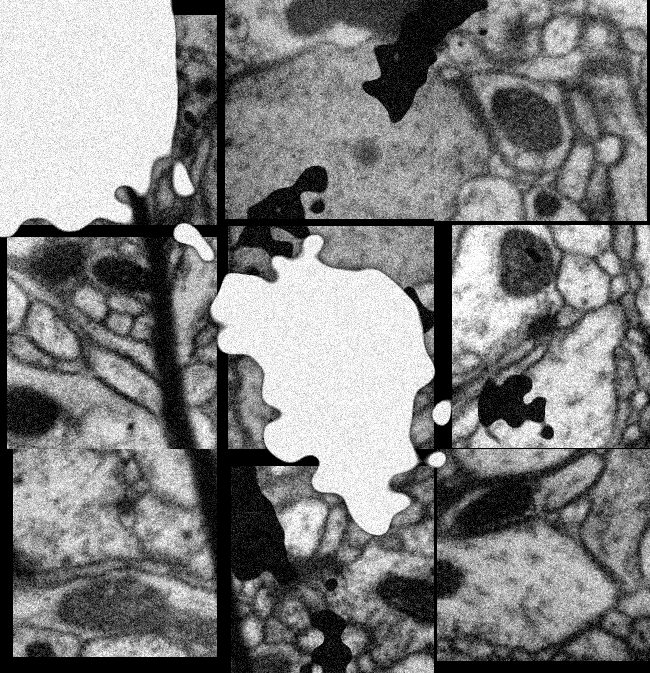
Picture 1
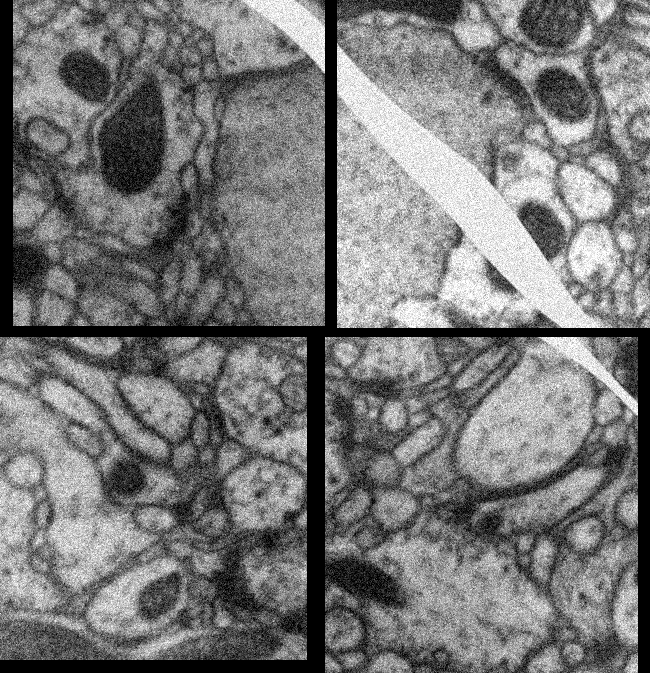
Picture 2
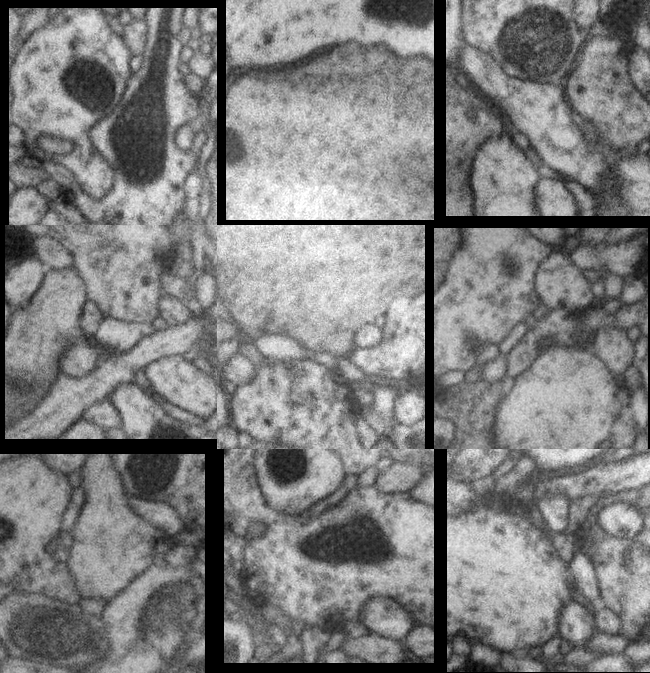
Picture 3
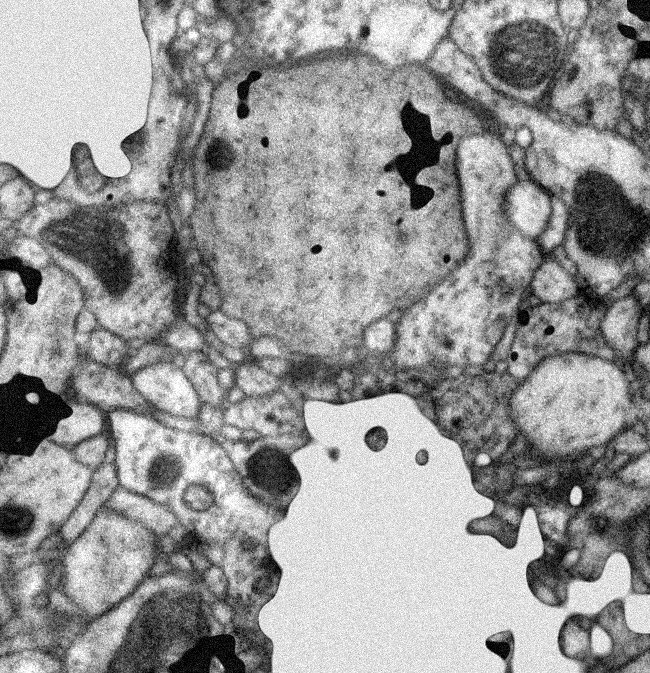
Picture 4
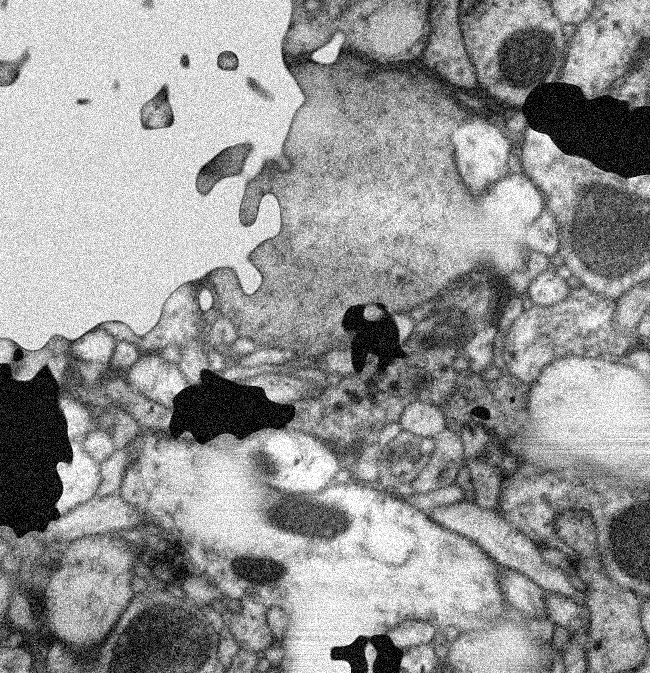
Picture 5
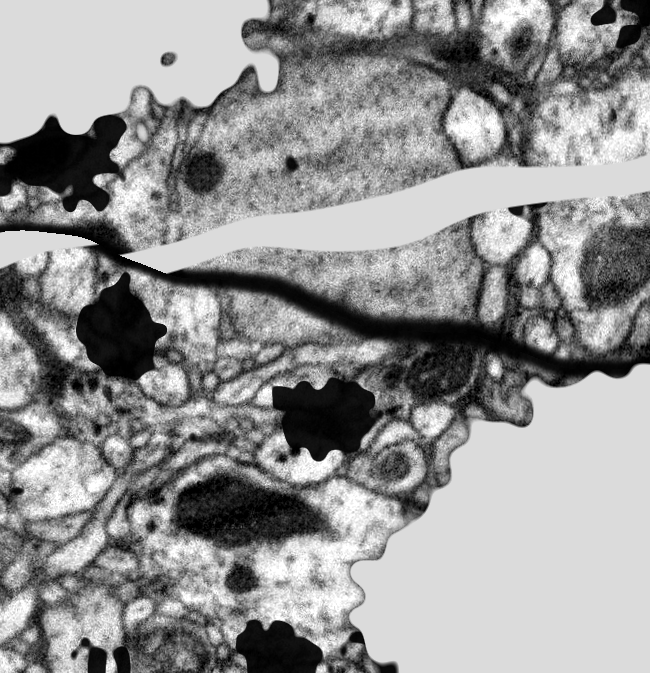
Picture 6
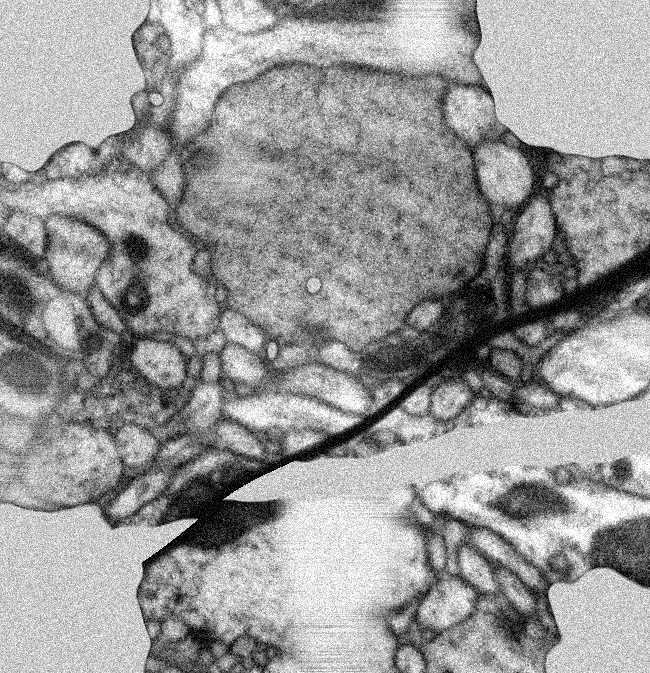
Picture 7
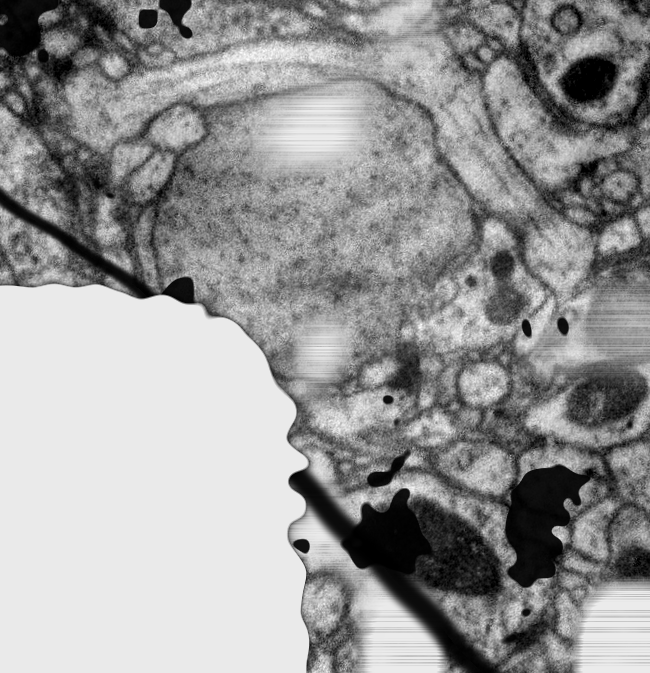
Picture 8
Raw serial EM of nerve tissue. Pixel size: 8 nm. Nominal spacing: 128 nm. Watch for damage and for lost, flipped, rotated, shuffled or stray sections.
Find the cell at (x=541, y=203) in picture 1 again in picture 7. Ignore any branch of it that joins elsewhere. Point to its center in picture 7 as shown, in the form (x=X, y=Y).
(x=503, y=173)

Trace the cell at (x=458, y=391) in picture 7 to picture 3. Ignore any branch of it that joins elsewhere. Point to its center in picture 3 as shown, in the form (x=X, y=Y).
(x=398, y=477)

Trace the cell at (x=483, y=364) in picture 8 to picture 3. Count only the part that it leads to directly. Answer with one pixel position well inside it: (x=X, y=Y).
(x=178, y=381)

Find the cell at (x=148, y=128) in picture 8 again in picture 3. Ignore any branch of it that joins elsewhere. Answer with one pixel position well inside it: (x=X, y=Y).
(x=490, y=287)

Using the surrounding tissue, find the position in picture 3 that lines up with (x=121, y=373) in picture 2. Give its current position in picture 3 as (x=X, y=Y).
(x=161, y=357)

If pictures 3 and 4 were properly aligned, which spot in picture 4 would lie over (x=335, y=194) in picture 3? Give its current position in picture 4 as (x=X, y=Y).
(x=326, y=199)

